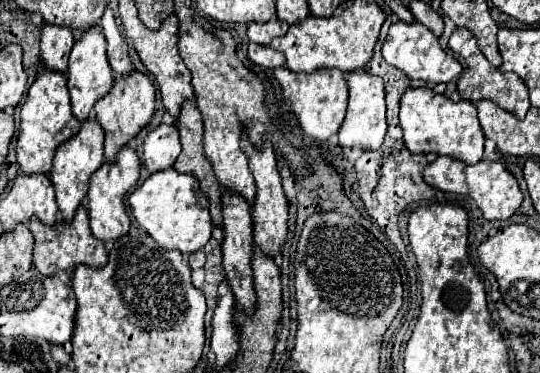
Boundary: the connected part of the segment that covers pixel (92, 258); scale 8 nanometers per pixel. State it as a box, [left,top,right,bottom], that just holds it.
[29,206,107,276]

